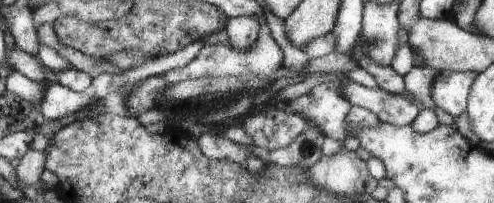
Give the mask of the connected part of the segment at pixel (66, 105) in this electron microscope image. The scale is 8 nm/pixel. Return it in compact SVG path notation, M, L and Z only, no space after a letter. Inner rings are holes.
M56 83L47 84L39 108L46 120L53 121L99 103L100 101L95 96L87 96L81 91L74 92Z

